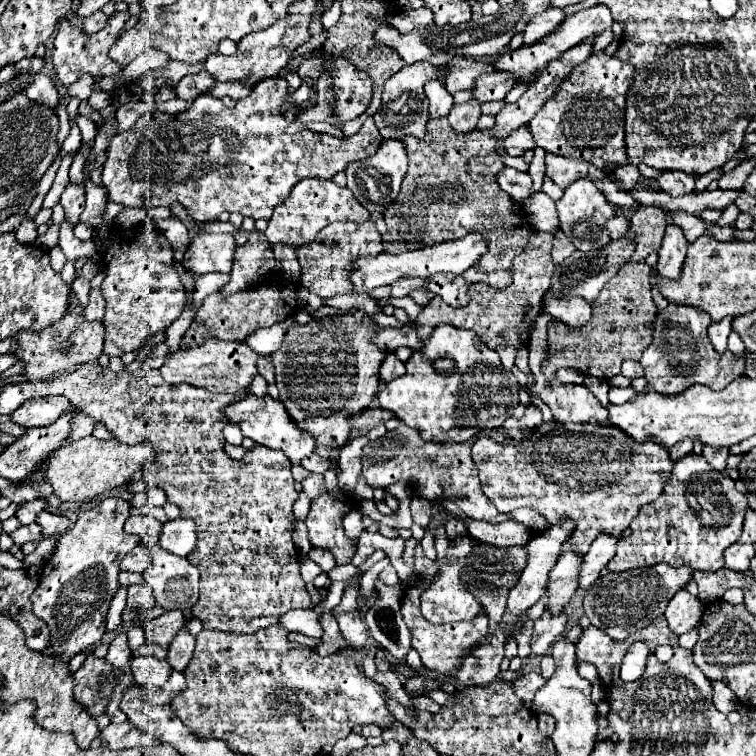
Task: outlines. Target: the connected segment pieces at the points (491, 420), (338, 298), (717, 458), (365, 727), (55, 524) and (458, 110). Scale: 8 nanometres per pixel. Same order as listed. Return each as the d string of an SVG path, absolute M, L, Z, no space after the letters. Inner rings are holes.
M448 324L436 326L424 348L412 352L404 366L406 374L388 382L378 394L380 406L416 428L430 442L466 442L480 430L498 428L520 404L516 376L504 370L498 354L474 330L460 330ZM464 406L472 406L472 410Z
M354 293L335 294L330 298L324 299L324 305L337 309L349 310L351 308L354 308Z
M704 446L702 456L708 460L710 466L714 466L714 470L722 472L726 468L726 458L728 458L728 448L712 448L712 446Z
M358 724L358 726L354 726L354 732L364 738L370 738L370 736L380 736L382 728L374 726L374 724Z
M40 512L36 522L40 524L44 536L60 536L70 526L70 520L66 516L58 516L58 514L50 514L50 512Z
M468 100L466 104L454 104L450 114L448 114L448 122L452 124L452 128L460 134L466 134L470 130L476 128L476 122L480 118L480 106L474 100Z

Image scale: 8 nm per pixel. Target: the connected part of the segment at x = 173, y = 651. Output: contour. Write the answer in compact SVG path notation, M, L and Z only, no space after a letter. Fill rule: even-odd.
M180 630L176 634L176 638L172 640L172 644L168 648L168 658L166 658L174 670L178 670L178 672L186 670L192 654L194 654L194 642L196 642L196 638L186 630Z

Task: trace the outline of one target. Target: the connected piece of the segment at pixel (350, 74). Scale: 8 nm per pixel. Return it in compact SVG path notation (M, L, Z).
M312 50L304 52L296 58L290 60L286 66L286 72L298 72L298 66L308 60L308 58L320 58L320 72L328 72L332 76L332 92L334 92L334 102L332 102L332 114L336 114L342 122L354 120L356 116L364 114L366 108L370 106L372 100L372 80L366 72L358 70L352 66L346 58L336 56L336 54L324 54L322 50Z

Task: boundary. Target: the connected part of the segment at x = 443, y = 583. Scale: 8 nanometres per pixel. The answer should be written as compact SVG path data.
M458 562L454 566L440 566L436 582L422 592L420 610L426 620L470 620L482 612L480 602L460 582Z

